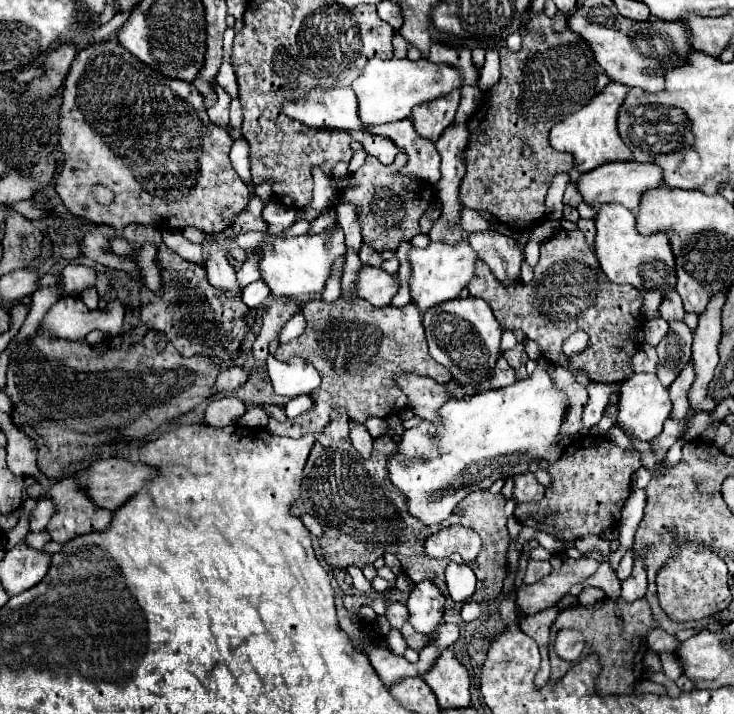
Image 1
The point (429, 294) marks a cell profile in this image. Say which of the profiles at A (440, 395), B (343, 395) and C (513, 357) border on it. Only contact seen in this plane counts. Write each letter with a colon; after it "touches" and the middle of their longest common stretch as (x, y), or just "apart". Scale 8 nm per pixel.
A: apart
B: touches (417, 307)
C: apart

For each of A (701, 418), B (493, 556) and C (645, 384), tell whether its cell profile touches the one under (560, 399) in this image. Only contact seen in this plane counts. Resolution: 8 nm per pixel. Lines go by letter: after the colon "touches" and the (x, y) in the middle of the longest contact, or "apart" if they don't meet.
A: apart
B: touches (469, 494)
C: apart

